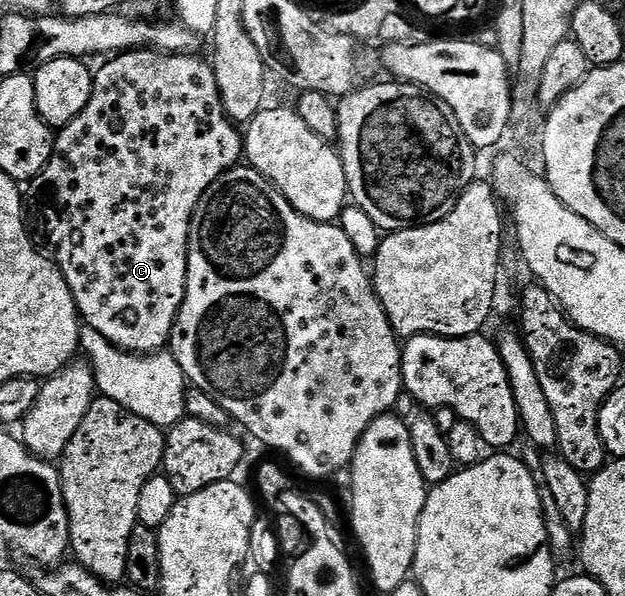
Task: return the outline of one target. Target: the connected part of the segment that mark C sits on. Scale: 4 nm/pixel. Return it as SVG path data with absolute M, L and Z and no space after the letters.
M126 50L124 54L102 61L105 63L99 68L96 67L93 75L93 91L91 100L87 100L87 108L83 108L83 112L79 112L75 120L56 131L53 154L49 157L48 164L27 186L28 217L37 221L37 226L41 229L41 238L49 245L48 253L63 272L82 323L88 329L99 332L99 336L106 338L113 346L127 350L130 354L155 354L169 346L173 325L187 292L189 225L193 213L203 192L207 192L207 188L211 188L211 184L215 184L215 180L219 180L223 172L238 165L243 158L243 134L223 108L219 84L215 84L212 65L206 59L204 62L197 57L193 54L167 54L159 50Z

